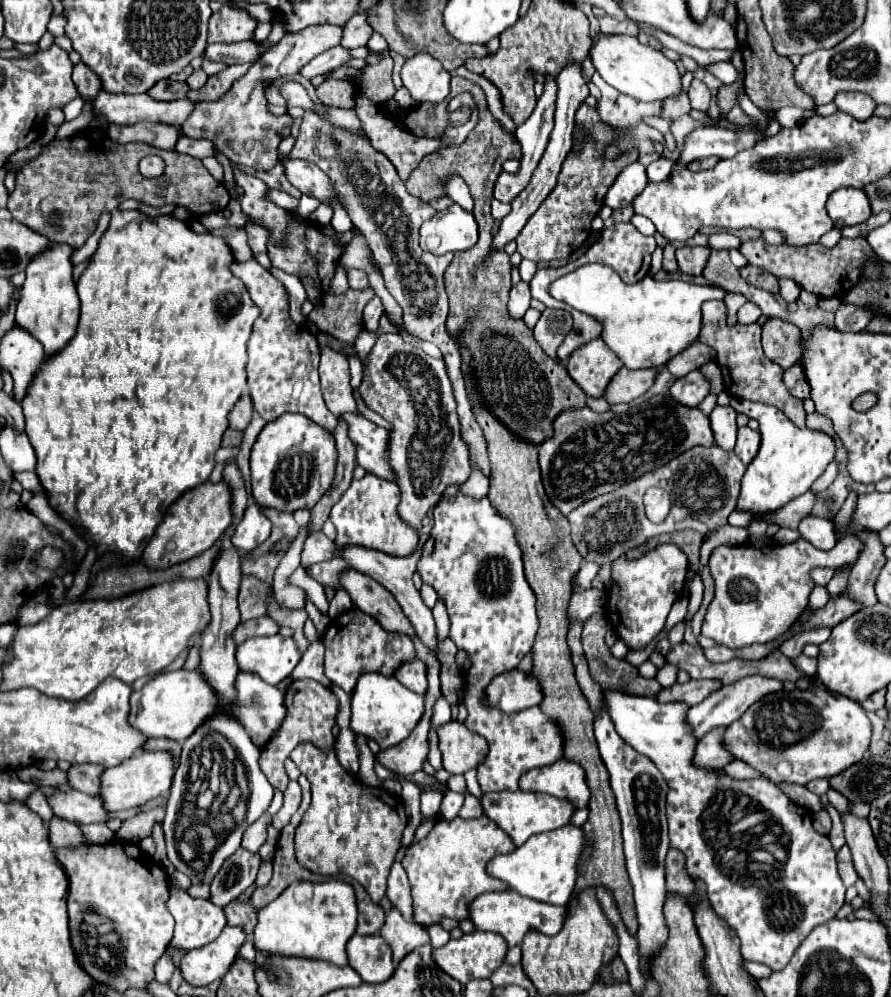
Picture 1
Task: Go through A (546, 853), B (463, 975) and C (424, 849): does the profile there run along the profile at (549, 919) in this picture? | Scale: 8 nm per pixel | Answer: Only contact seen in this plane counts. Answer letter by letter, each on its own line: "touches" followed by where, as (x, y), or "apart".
A: touches (535, 899)
B: touches (495, 933)
C: touches (482, 894)

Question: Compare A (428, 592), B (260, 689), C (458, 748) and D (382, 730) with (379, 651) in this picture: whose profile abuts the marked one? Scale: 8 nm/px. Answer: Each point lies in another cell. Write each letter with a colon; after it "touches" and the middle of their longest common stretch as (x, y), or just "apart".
A: apart
B: apart
C: apart
D: touches (369, 672)

